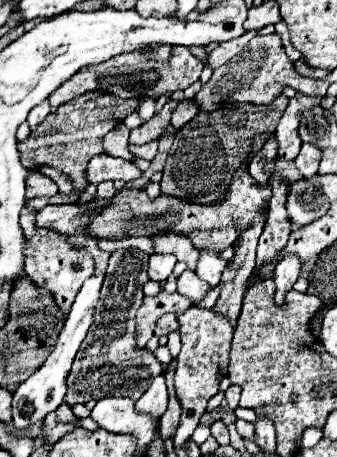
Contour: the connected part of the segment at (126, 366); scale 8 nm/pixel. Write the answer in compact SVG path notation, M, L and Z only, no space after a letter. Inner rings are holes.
M137 248L117 250L111 254L105 284L101 286L101 296L93 314L93 324L81 342L73 368L67 376L69 390L65 394L65 402L69 406L105 396L129 396L131 400L137 400L149 388L151 380L163 372L163 364L149 350L137 348L135 316L143 304L143 284L149 280L145 268L147 258L149 256ZM109 326L115 326L115 330L109 332ZM109 388L113 388L113 392L109 392Z

